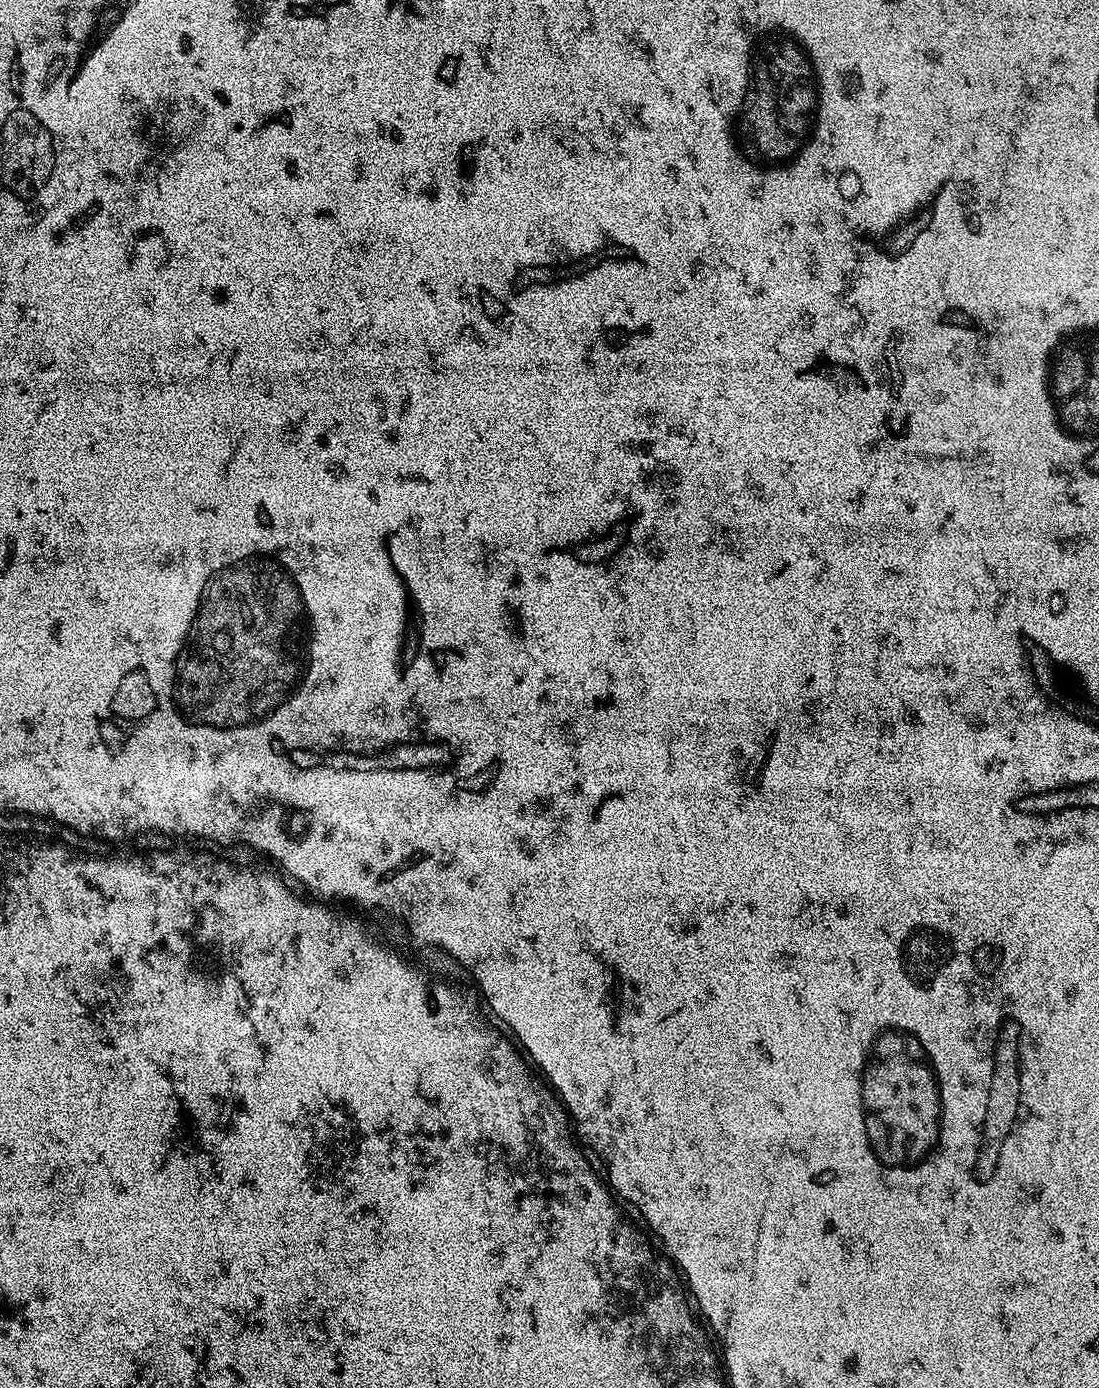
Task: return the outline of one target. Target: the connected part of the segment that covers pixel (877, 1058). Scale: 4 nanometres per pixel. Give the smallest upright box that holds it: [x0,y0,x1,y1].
[860,1030,944,1168]

